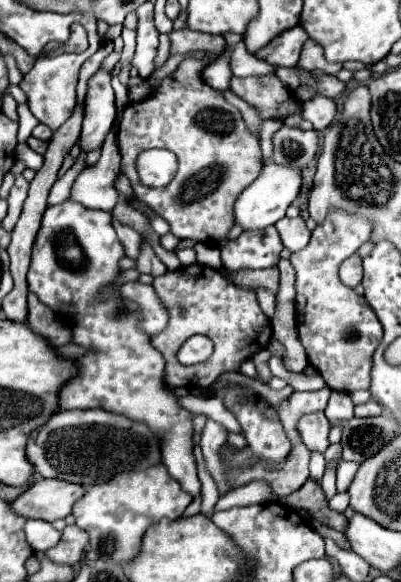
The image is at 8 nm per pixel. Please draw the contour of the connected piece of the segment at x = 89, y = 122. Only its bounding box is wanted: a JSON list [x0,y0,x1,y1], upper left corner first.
[78,70,116,152]

